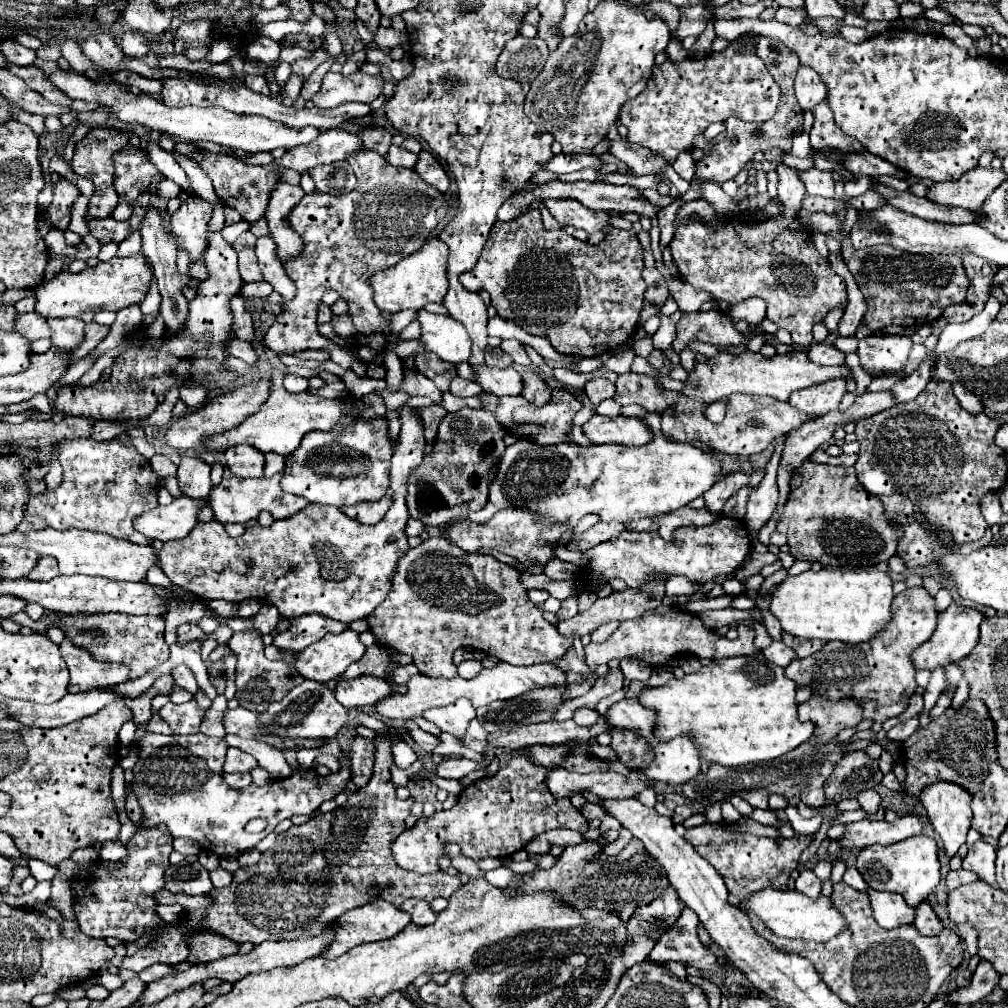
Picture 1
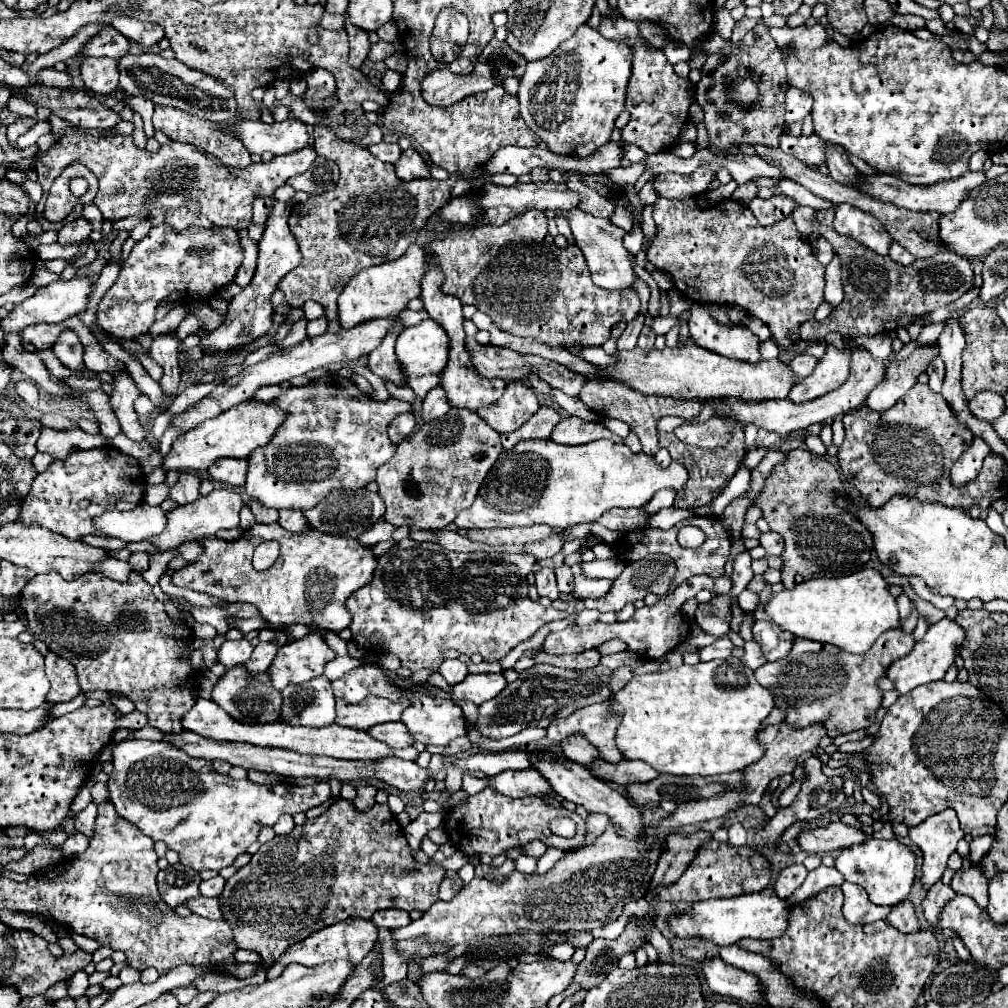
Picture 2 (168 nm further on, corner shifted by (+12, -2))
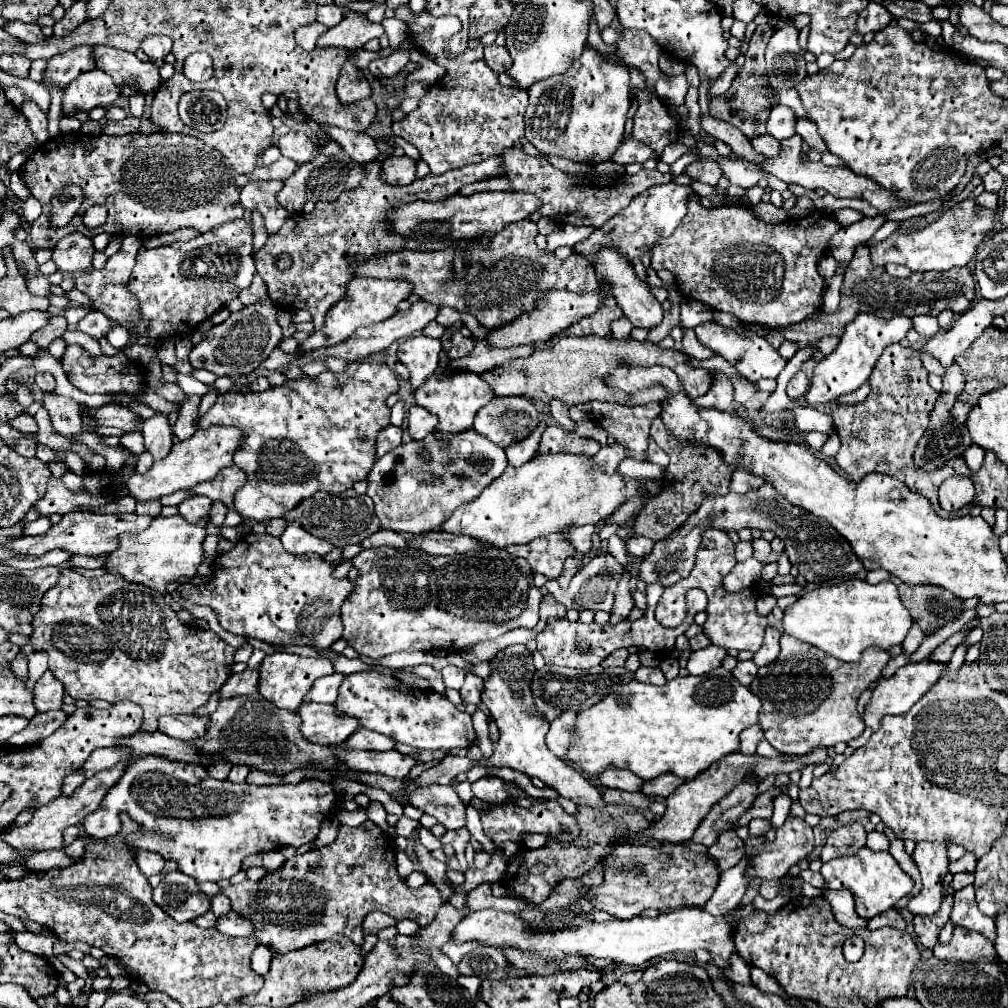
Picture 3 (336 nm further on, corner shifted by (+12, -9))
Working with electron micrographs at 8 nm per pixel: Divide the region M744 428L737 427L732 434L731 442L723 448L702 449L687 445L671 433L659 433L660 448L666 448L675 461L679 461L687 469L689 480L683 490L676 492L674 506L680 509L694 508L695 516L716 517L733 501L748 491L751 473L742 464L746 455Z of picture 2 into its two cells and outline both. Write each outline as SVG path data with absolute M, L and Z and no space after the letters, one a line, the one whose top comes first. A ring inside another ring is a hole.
M737 427L732 434L731 442L723 448L702 449L697 446L687 445L671 433L659 433L660 448L666 448L675 461L679 461L687 469L689 480L683 490L676 492L674 506L680 509L691 509L703 507L712 503L713 499L727 487L729 481L735 476L739 466L746 455L744 441L744 428Z
M741 464L739 470L735 473L729 481L727 487L713 499L709 505L703 507L694 508L695 516L699 517L716 517L722 513L722 511L733 501L733 499L742 497L748 491L750 487L751 473L748 469Z

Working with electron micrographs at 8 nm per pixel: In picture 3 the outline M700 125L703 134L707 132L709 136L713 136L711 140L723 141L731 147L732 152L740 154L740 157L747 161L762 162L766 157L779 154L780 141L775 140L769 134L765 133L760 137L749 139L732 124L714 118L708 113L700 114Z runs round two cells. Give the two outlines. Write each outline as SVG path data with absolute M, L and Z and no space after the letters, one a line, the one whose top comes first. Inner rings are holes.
M700 114L700 125L703 134L707 132L709 136L713 136L711 140L721 140L723 143L731 147L732 152L740 154L742 159L752 162L762 162L766 158L765 155L758 154L754 147L751 146L749 138L736 129L732 124L714 118L711 114Z
M762 134L760 137L751 138L749 140L751 146L754 147L758 154L765 155L766 157L774 157L779 154L780 141L775 140L769 134Z

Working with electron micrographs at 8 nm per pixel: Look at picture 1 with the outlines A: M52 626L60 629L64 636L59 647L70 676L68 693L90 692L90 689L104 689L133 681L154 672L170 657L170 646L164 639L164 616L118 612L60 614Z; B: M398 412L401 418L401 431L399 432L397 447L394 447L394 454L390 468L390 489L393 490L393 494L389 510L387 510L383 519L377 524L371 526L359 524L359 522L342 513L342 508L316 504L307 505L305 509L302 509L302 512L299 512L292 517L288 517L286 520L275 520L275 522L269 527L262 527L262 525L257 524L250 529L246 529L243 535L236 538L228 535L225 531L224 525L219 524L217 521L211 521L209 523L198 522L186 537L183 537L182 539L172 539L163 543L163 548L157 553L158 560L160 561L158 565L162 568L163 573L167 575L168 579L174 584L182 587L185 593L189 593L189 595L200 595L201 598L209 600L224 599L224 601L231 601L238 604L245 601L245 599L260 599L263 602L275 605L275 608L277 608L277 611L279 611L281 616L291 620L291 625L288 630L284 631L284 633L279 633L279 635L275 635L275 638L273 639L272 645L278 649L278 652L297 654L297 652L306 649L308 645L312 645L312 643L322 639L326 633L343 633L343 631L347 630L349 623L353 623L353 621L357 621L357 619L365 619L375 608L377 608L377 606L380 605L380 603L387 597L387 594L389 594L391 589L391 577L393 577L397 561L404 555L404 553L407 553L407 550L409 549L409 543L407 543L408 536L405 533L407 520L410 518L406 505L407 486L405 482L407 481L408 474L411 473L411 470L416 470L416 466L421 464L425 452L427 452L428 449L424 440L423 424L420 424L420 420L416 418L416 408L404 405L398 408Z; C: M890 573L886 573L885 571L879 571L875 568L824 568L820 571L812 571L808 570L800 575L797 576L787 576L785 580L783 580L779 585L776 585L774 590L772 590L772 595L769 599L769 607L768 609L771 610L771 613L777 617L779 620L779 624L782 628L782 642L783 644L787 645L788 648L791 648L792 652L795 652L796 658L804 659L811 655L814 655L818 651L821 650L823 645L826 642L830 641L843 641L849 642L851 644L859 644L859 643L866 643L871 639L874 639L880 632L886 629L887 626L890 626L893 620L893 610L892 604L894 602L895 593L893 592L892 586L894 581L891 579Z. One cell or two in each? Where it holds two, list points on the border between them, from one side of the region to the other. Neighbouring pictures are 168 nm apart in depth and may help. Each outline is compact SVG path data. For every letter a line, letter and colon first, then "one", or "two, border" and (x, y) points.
A: two, border (64, 638), (84, 649), (99, 661), (121, 664), (127, 670), (128, 680)
B: two, border (291, 620), (294, 617), (315, 613), (319, 616), (328, 616), (347, 624)
C: two, border (782, 632), (790, 632), (797, 637), (805, 639), (826, 641)

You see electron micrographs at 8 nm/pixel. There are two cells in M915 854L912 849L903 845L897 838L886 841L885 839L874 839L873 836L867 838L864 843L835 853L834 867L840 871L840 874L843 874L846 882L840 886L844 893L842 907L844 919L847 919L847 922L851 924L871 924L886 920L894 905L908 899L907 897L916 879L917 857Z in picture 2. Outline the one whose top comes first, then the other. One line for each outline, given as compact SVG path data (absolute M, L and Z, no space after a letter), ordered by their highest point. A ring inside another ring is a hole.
M870 836L864 843L835 853L834 867L840 871L840 874L843 874L845 882L863 887L872 903L893 908L894 905L908 899L909 892L915 883L915 867L917 867L915 854L912 849L903 845L897 838L886 841Z
M843 883L840 886L844 893L843 916L851 924L871 924L886 920L891 907L875 905L863 887L853 883Z

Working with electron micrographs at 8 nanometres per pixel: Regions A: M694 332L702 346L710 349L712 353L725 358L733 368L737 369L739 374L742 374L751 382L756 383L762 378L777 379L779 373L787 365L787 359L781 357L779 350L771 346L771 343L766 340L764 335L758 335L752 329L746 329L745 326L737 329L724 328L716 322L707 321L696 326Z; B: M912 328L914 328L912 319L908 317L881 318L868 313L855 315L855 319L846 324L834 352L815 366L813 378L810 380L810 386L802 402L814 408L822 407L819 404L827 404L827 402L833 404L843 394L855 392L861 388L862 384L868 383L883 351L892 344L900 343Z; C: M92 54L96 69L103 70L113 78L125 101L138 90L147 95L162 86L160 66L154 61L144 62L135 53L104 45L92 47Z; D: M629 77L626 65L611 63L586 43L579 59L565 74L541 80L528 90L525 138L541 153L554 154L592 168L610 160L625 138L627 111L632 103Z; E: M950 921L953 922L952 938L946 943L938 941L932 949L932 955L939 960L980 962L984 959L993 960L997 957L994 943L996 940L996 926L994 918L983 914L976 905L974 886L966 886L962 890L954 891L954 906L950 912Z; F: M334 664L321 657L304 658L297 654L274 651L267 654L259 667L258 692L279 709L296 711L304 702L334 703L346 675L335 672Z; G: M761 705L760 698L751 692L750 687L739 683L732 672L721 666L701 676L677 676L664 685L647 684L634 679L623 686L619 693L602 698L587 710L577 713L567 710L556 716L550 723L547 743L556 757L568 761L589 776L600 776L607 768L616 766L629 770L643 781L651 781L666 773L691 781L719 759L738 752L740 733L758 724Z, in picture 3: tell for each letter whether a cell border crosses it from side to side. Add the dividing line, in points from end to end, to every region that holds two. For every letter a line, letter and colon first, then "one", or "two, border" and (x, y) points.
A: one
B: one
C: one
D: one
E: two, border (955, 927), (962, 926), (970, 930), (979, 931), (993, 943)
F: two, border (334, 672), (319, 677), (304, 696), (304, 701)
G: two, border (576, 713), (570, 735), (570, 744), (565, 754), (566, 760)

